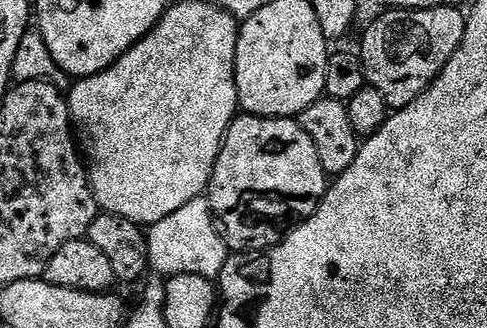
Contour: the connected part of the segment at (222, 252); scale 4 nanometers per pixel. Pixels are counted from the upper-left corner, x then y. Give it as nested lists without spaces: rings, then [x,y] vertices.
[[[203,196],[192,199],[187,202],[187,206],[181,206],[174,213],[150,225],[146,236],[150,267],[155,270],[158,268],[165,274],[163,276],[169,278],[191,273],[212,280],[218,279],[231,254],[210,210],[208,199]]]

